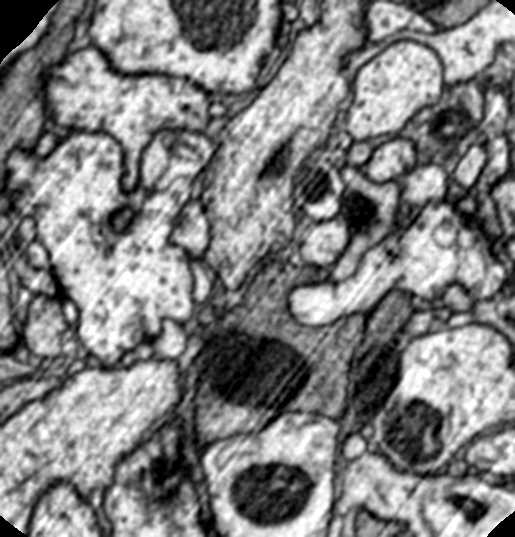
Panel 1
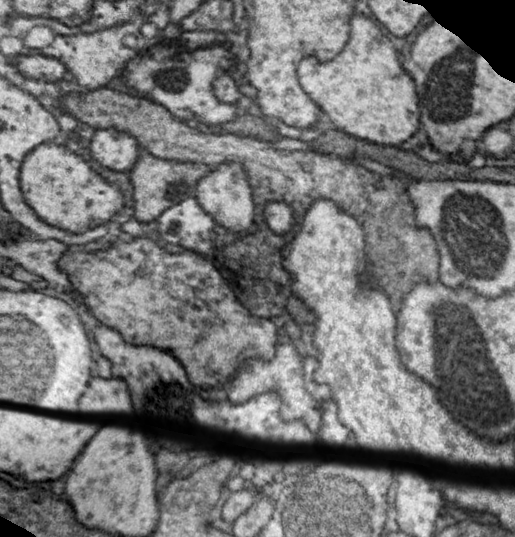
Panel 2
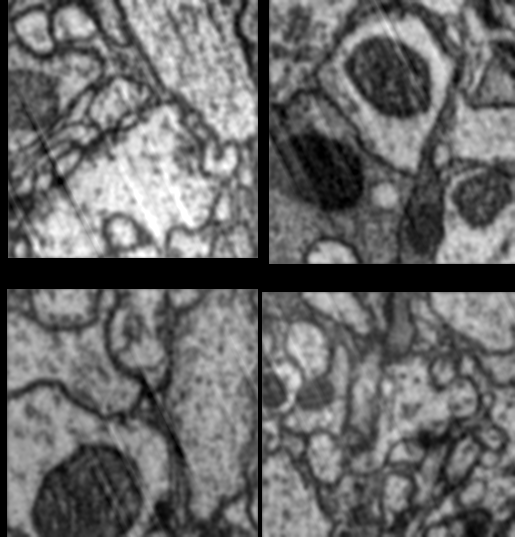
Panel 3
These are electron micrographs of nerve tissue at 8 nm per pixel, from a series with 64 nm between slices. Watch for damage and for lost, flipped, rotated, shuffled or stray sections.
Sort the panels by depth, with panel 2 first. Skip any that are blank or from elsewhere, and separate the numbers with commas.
2, 3, 1

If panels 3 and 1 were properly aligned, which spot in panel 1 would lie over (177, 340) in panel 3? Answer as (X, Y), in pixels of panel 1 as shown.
(208, 181)

